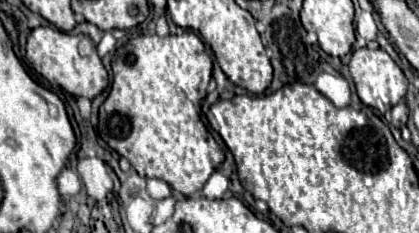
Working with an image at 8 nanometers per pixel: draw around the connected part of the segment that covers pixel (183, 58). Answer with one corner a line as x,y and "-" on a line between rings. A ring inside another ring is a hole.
194,32
180,36
156,36
142,34
120,46
112,58
112,86
100,108
98,134
116,150
128,158
132,168
144,178
160,178
168,182
176,192
192,196
202,190
210,174
224,161
224,153
200,118
200,104
206,98
212,74
212,60
206,54
202,40

